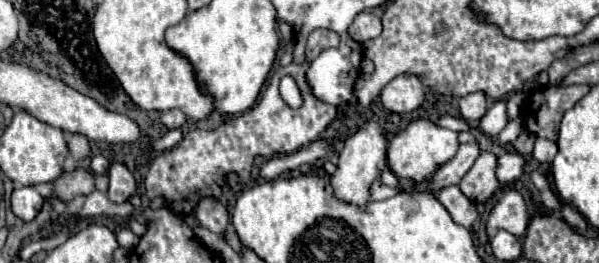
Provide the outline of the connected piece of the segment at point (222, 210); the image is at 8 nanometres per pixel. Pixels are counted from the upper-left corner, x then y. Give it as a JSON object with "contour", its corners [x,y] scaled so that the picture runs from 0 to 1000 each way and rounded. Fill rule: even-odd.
{"contour":[[[342,753],[336,760],[336,776],[329,776],[329,791],[322,798],[326,829],[332,837],[336,859],[349,867],[352,882],[359,890],[372,890],[376,859],[382,852],[382,814],[379,814],[379,791],[366,768],[366,760],[356,760],[356,753]]]}

